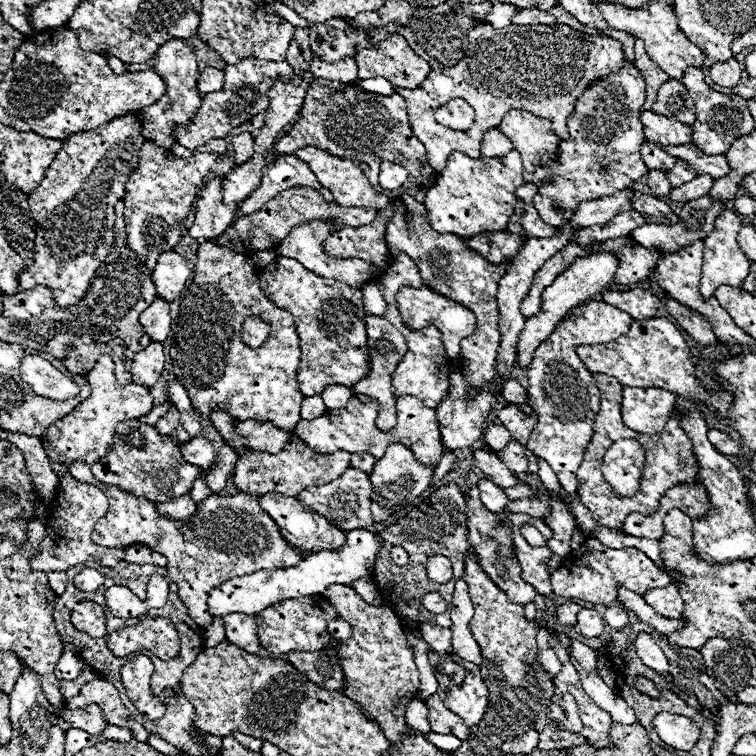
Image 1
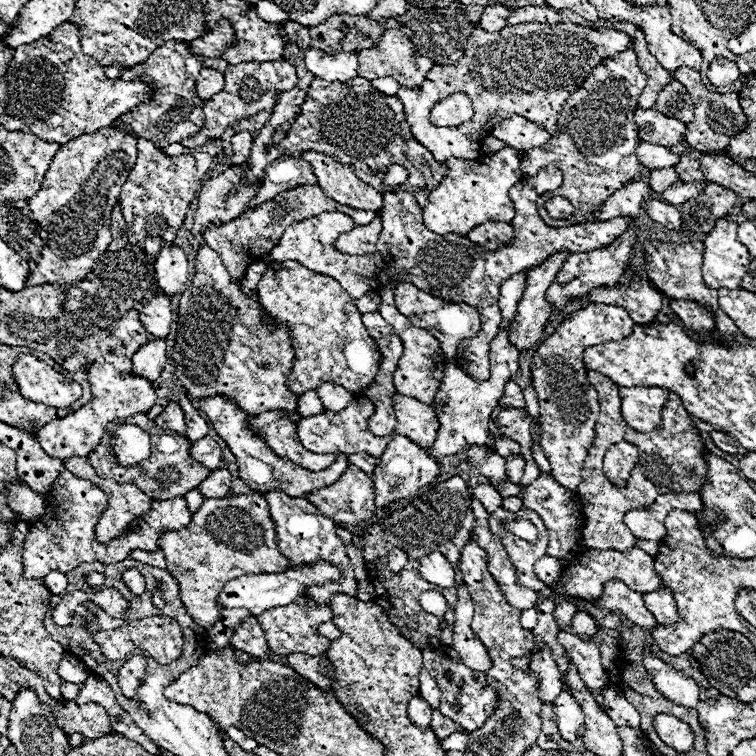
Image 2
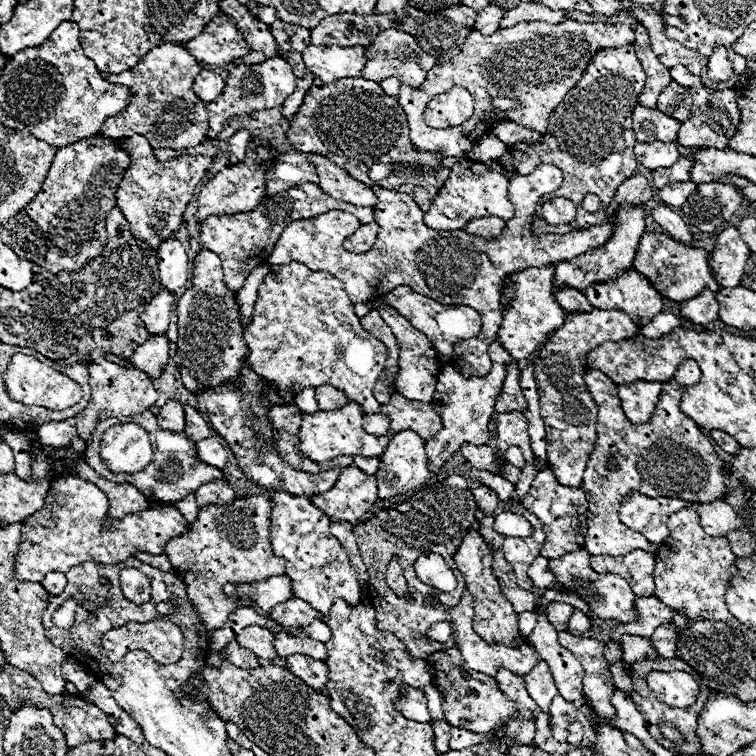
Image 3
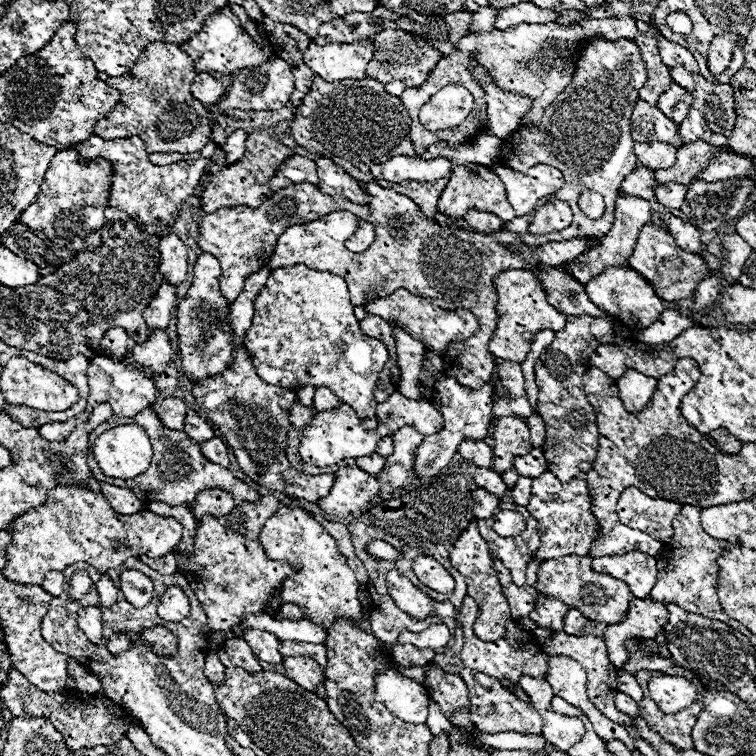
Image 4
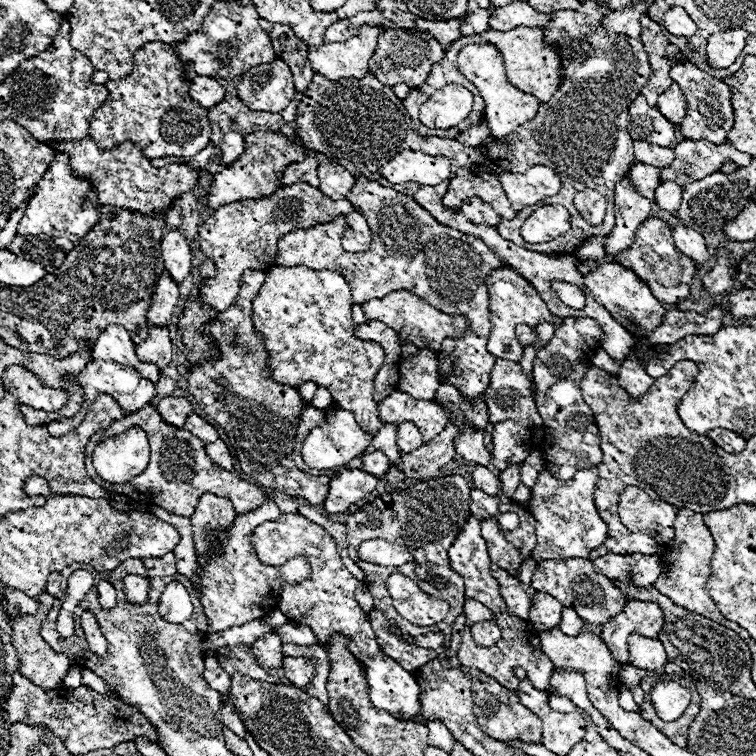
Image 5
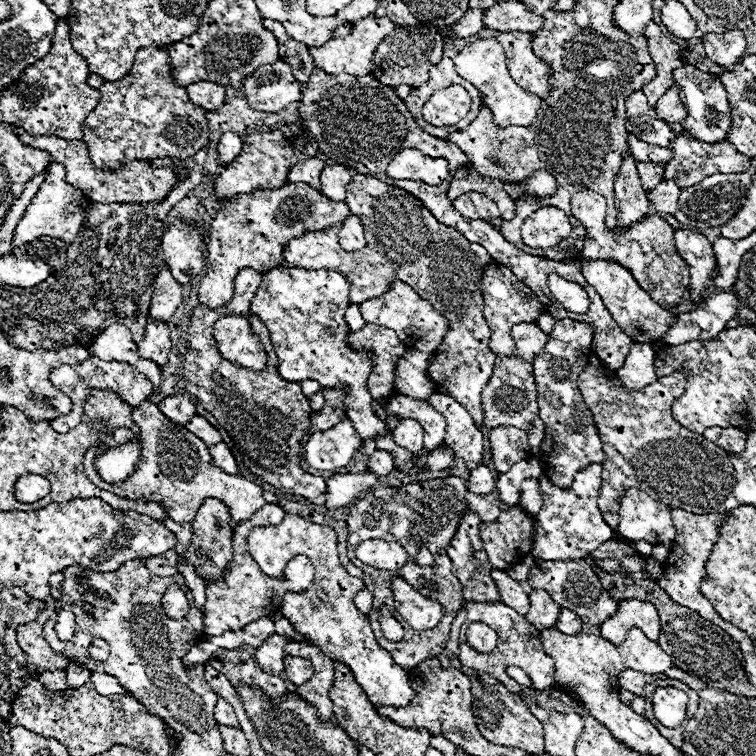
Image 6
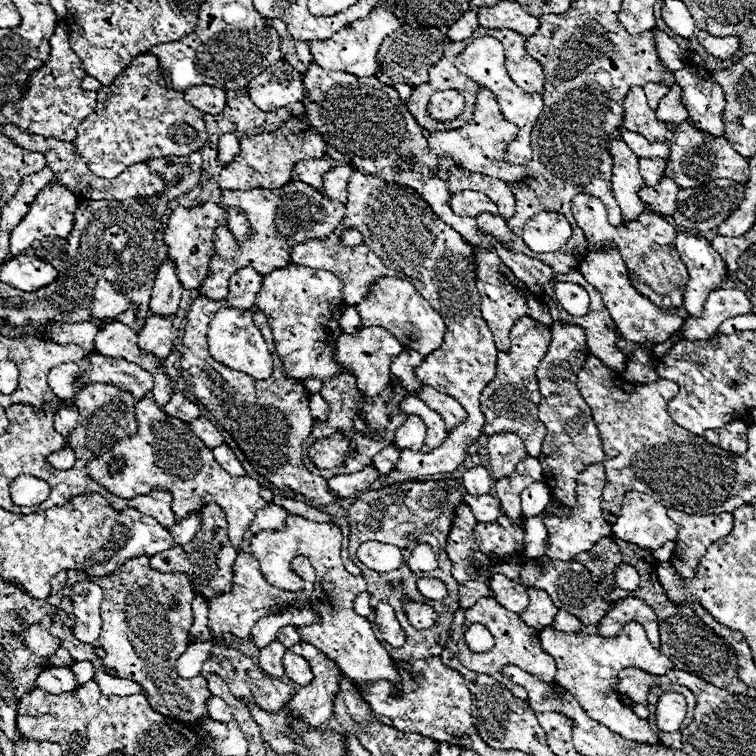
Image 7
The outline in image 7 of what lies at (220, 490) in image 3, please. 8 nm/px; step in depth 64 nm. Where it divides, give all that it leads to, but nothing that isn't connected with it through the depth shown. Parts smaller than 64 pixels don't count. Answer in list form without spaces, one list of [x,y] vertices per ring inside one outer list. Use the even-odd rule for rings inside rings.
[[[210,502],[200,510],[202,528],[196,532],[190,544],[186,546],[174,546],[170,551],[155,554],[150,558],[150,566],[158,572],[184,572],[190,580],[190,584],[204,594],[204,598],[210,598],[218,592],[228,592],[232,588],[232,564],[236,560],[236,550],[228,536],[228,522],[224,510]]]

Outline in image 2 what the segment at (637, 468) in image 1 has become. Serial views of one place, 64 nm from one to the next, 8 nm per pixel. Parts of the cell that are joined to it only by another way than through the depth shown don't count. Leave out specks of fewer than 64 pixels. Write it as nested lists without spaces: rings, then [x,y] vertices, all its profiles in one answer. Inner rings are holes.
[[[618,442],[610,446],[604,456],[604,472],[612,484],[618,484],[620,488],[624,488],[636,462],[638,462],[636,446],[628,442]]]

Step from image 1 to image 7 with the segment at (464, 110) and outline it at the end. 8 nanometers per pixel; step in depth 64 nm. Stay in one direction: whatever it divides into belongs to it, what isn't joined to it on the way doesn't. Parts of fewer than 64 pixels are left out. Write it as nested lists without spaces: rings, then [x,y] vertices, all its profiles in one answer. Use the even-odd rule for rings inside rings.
[[[444,90],[444,92],[436,92],[430,98],[428,114],[438,122],[450,122],[464,112],[464,106],[466,100],[460,90]]]

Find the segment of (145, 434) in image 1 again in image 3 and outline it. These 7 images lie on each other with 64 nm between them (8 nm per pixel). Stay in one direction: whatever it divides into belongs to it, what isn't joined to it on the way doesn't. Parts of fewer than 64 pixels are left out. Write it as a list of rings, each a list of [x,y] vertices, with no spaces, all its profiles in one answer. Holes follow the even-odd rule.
[[[148,410],[148,412],[142,412],[138,416],[121,417],[119,420],[114,418],[108,418],[104,422],[98,424],[94,436],[92,436],[92,442],[88,444],[86,452],[86,462],[98,472],[98,476],[106,478],[106,480],[118,480],[118,484],[134,484],[150,502],[180,502],[184,496],[188,496],[190,492],[196,492],[200,488],[200,484],[206,484],[206,482],[212,482],[216,478],[224,478],[224,472],[214,468],[214,466],[208,466],[204,462],[198,460],[196,456],[196,444],[190,442],[184,434],[176,434],[176,432],[170,432],[170,430],[162,430],[158,426],[158,420],[156,416]],[[114,422],[120,423],[134,423],[142,428],[146,428],[146,432],[150,434],[150,442],[152,442],[152,462],[142,470],[142,472],[134,472],[134,474],[116,474],[116,472],[110,472],[106,466],[102,466],[102,460],[100,460],[100,450],[98,450],[98,434],[102,436],[110,426],[114,426]],[[98,458],[98,460],[96,460]],[[92,462],[98,462],[98,464],[92,464]]]

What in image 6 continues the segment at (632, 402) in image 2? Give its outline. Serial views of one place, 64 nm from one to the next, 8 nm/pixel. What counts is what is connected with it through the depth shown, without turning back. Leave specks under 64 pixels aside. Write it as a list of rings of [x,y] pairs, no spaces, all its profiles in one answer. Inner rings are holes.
[[[634,342],[624,366],[616,372],[616,376],[620,378],[622,386],[626,386],[630,390],[646,388],[646,384],[652,384],[654,380],[658,380],[658,376],[654,374],[654,348],[652,348],[652,344]]]

